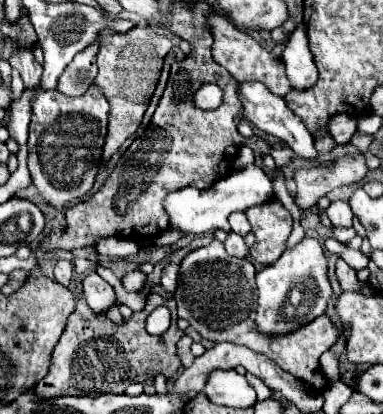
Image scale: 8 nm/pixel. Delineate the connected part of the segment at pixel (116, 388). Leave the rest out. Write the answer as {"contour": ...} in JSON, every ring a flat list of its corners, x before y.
{"contour":[[156,294,148,298,144,310,134,312,130,318,124,318,122,324,108,320,106,314,98,316,90,312,84,296,76,296,76,310,68,316,66,330,56,344,48,374,36,384,36,394,42,398,54,396,100,396,100,394,124,394,124,390,134,382,146,382,148,376,156,378,158,374,168,380,176,378,182,370,182,362,176,354,176,342,184,332,176,326,176,300,164,300,164,306,170,308,172,302,172,324,162,336,150,336,144,328,146,316,156,308]]}

